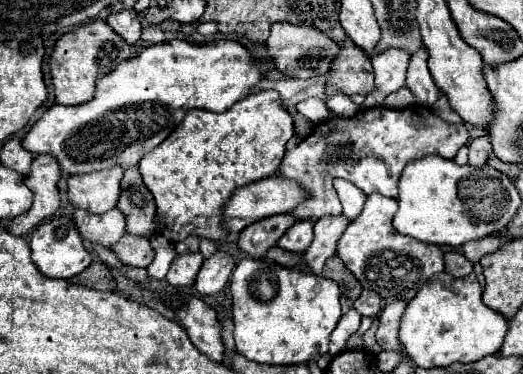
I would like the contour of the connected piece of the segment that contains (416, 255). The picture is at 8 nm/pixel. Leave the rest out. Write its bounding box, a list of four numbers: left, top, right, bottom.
[337,194,445,302]

